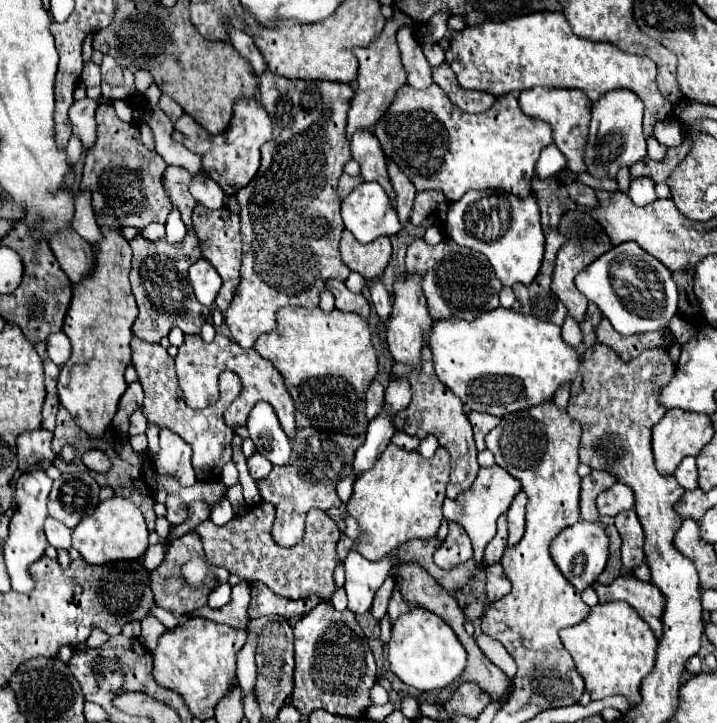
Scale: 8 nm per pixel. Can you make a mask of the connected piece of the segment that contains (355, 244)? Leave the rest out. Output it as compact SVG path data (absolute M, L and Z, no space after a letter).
M344 230L340 240L340 252L344 264L350 270L362 274L366 280L374 280L388 266L392 246L386 236L380 236L370 244L360 244L348 230Z

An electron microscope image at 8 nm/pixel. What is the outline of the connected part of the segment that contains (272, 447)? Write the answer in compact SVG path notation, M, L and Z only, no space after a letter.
M258 402L250 412L248 420L250 440L256 444L260 454L266 454L274 466L286 466L292 454L290 438L278 426L278 418L270 404Z

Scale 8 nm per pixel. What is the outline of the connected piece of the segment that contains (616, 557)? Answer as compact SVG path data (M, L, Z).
M608 526L610 532L610 560L606 564L606 570L602 572L602 576L598 578L600 584L610 584L612 580L618 578L622 562L620 562L620 534L616 532L614 526Z

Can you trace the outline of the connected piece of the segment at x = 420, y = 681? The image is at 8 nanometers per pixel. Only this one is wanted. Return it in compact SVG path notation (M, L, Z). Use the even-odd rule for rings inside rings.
M414 608L408 614L402 614L402 620L396 620L392 626L392 640L388 644L388 660L392 672L418 692L444 690L450 688L466 668L466 650L452 632L452 628L432 612Z

